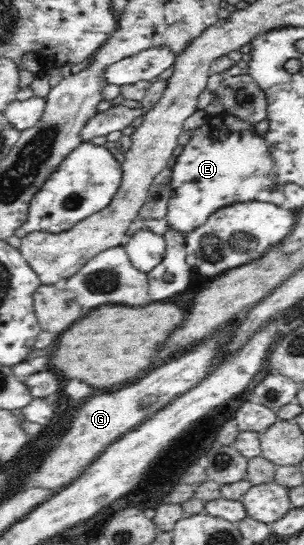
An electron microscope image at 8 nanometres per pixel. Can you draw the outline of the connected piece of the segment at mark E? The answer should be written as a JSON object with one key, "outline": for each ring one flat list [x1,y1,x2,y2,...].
{"outline":[[226,113,206,115,203,124,191,130,190,135,172,168,172,192,165,215,168,229,180,233,185,240,220,207,253,201,260,191,272,191,272,179,269,179,272,159,266,151,265,140,255,133,253,125]]}

